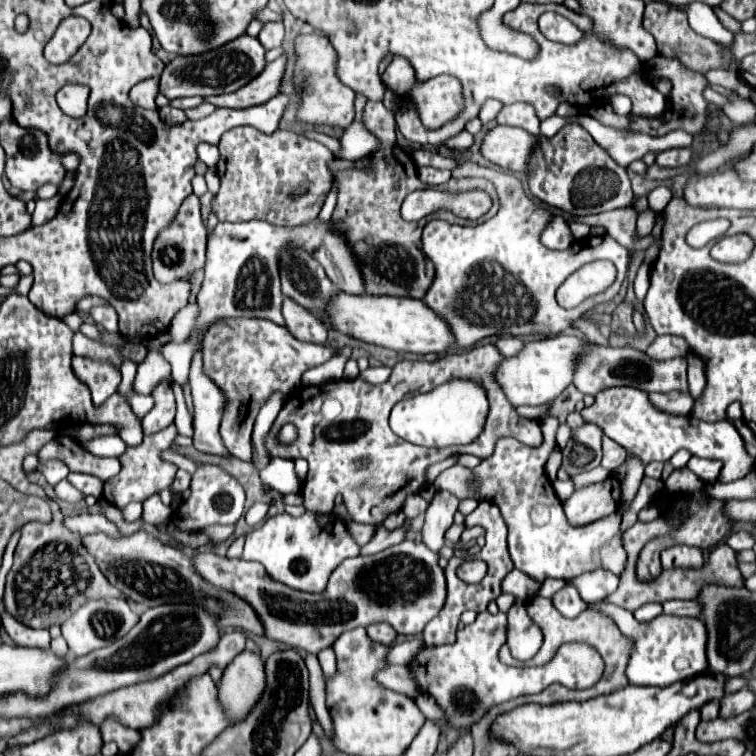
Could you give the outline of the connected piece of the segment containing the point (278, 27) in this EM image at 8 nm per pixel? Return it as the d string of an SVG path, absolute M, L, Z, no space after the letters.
M265 22L261 32L259 32L259 42L263 44L265 50L271 50L271 48L277 48L281 46L281 40L283 40L283 22Z

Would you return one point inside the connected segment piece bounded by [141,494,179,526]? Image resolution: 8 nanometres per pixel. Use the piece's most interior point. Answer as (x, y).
(154, 512)

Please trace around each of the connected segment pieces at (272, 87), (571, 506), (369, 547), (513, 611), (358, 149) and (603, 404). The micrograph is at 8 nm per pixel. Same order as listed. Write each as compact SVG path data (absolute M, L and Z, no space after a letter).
M279 56L275 62L267 64L259 76L255 76L249 84L241 86L239 90L231 94L221 96L209 96L205 102L211 102L217 108L233 108L243 110L257 104L265 104L265 100L271 100L279 92L279 84L285 70L285 56Z
M603 480L599 484L573 492L571 498L563 502L563 510L571 525L583 526L617 512L619 500L621 500L621 482Z
M383 524L377 526L373 538L369 540L369 544L361 546L361 556L371 556L371 554L377 554L393 544L399 544L405 540L405 528L397 528L397 530L387 530Z
M525 600L515 601L507 612L507 622L507 646L513 658L531 660L543 644L543 632L528 616Z
M357 96L355 100L355 108L357 108L357 116L353 120L353 124L343 132L343 136L339 138L339 152L333 152L335 158L343 158L343 160L359 160L365 154L369 154L369 150L373 146L377 146L377 138L371 136L371 132L367 132L361 124L361 112L365 106L365 98Z
M613 386L605 388L595 394L593 402L593 422L601 424L601 430L625 446L629 454L637 454L643 464L651 460L669 460L677 450L687 448L693 456L699 458L713 458L721 460L724 464L718 480L721 482L733 482L743 478L747 472L753 470L755 458L751 458L745 450L745 442L735 428L731 420L723 422L701 422L695 416L669 416L663 412L657 412L653 404L649 404L649 398L643 390L631 388L631 386Z

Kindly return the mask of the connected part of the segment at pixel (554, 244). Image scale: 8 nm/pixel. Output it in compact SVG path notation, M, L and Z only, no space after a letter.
M555 216L553 222L549 224L549 228L545 228L545 232L541 234L541 242L551 250L567 250L567 248L571 248L575 238L573 238L565 218Z

